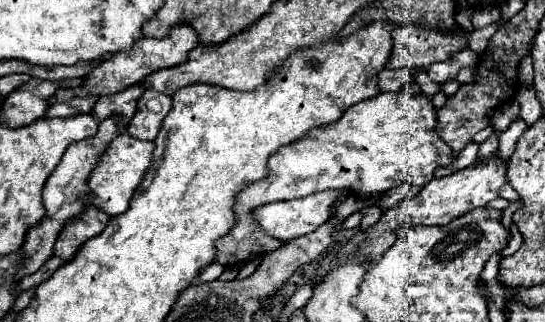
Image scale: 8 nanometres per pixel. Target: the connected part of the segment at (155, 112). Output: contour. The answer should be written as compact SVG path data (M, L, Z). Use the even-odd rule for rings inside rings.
M147 88L137 102L137 112L129 122L127 132L139 140L155 140L163 126L163 118L171 110L171 98L153 88Z

